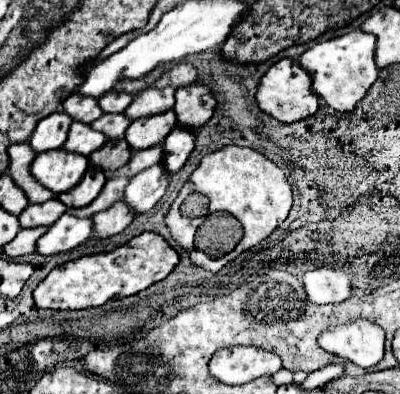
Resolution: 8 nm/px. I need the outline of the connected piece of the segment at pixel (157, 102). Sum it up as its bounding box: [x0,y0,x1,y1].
[124,87,174,121]

